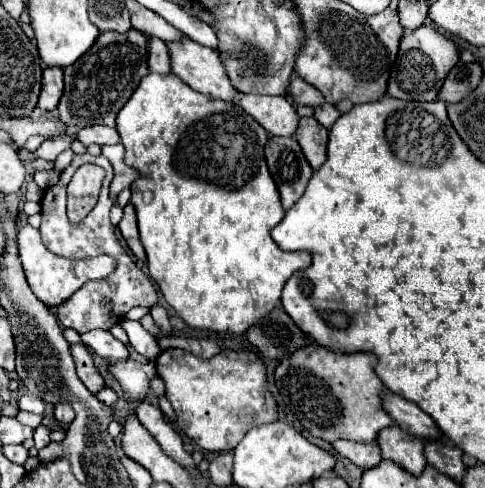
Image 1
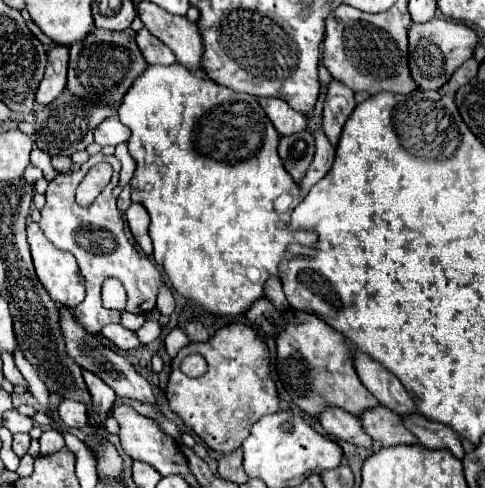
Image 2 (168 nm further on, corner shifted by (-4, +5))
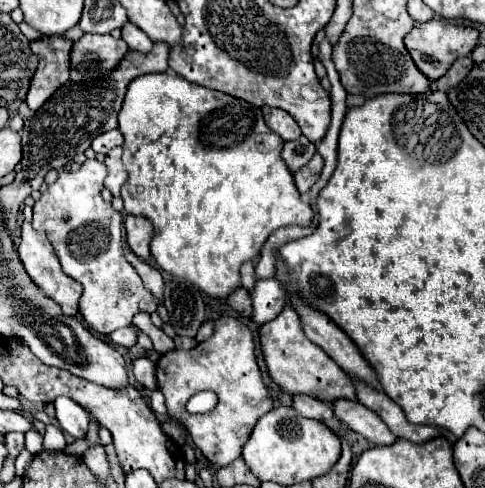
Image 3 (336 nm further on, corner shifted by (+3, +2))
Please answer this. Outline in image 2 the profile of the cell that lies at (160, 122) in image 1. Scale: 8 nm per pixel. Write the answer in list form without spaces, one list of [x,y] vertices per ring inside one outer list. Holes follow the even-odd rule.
[[[171,64],[171,66],[149,66],[137,80],[135,86],[127,92],[127,98],[123,98],[123,104],[117,110],[119,120],[131,130],[129,138],[129,154],[137,162],[135,176],[131,178],[131,200],[135,203],[143,204],[151,216],[151,226],[149,226],[149,236],[153,240],[155,248],[155,262],[165,268],[165,274],[171,282],[171,286],[187,300],[195,302],[195,306],[203,308],[205,312],[213,316],[241,316],[245,314],[255,300],[265,296],[265,282],[275,276],[279,278],[279,264],[285,258],[287,246],[291,244],[301,244],[305,248],[315,248],[317,236],[313,232],[303,232],[303,230],[291,230],[289,228],[289,216],[291,208],[295,208],[301,198],[299,198],[299,186],[293,182],[293,178],[287,174],[287,170],[281,164],[281,158],[277,154],[277,142],[279,142],[279,132],[251,94],[239,94],[231,92],[229,88],[215,84],[213,80],[205,80],[199,74],[193,74],[181,64]],[[281,194],[291,194],[291,206],[289,210],[277,212],[275,210],[275,200]]]

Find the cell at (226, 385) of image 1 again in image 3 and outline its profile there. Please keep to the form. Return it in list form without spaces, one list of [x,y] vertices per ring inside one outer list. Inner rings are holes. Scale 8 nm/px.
[[[220,317],[216,321],[214,335],[208,341],[198,343],[190,351],[174,349],[162,355],[156,361],[156,379],[158,389],[166,399],[168,411],[180,419],[202,451],[202,455],[218,465],[230,465],[234,459],[242,455],[242,447],[248,441],[256,421],[272,409],[270,393],[262,381],[256,357],[254,357],[254,341],[250,329],[232,317]],[[198,391],[214,391],[218,395],[216,413],[190,415],[186,413],[188,399]]]

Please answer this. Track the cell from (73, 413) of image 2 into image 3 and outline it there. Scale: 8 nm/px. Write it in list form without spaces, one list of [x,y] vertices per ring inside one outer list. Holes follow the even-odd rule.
[[[58,397],[54,401],[54,407],[56,407],[56,419],[66,433],[70,433],[76,439],[86,435],[90,415],[88,411],[84,411],[84,407],[80,407],[76,401],[68,397]]]

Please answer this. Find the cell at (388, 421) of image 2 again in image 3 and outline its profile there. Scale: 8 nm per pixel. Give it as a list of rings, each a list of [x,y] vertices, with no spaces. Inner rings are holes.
[[[336,399],[334,401],[334,413],[352,431],[364,435],[366,439],[374,441],[376,445],[392,445],[396,441],[396,437],[386,427],[386,423],[374,411],[360,405],[358,401]]]

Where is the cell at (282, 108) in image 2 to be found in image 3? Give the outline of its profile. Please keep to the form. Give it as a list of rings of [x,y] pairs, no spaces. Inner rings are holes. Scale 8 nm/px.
[[[262,107],[262,113],[264,113],[264,119],[266,119],[266,125],[278,133],[284,141],[296,141],[302,131],[298,127],[298,123],[292,119],[290,113],[278,109],[278,107]]]

